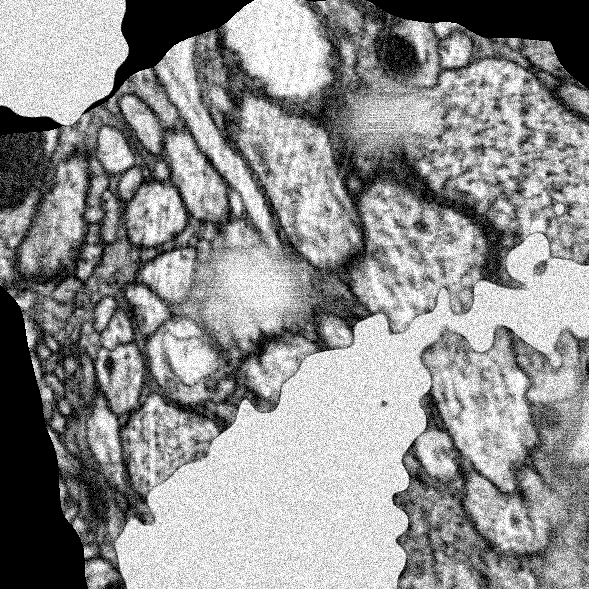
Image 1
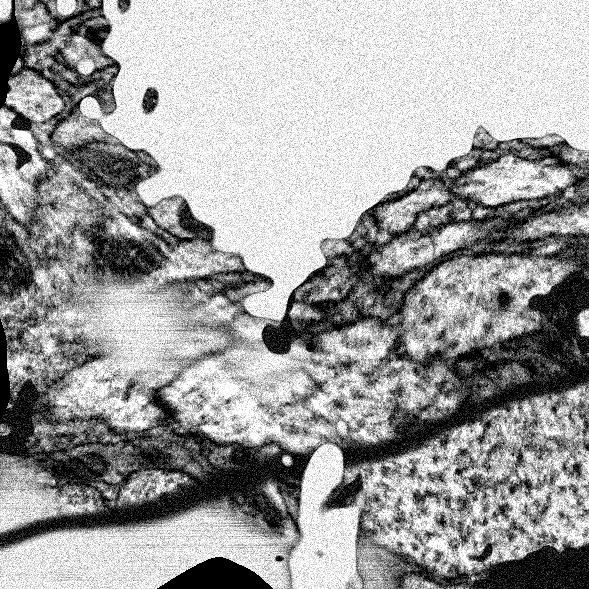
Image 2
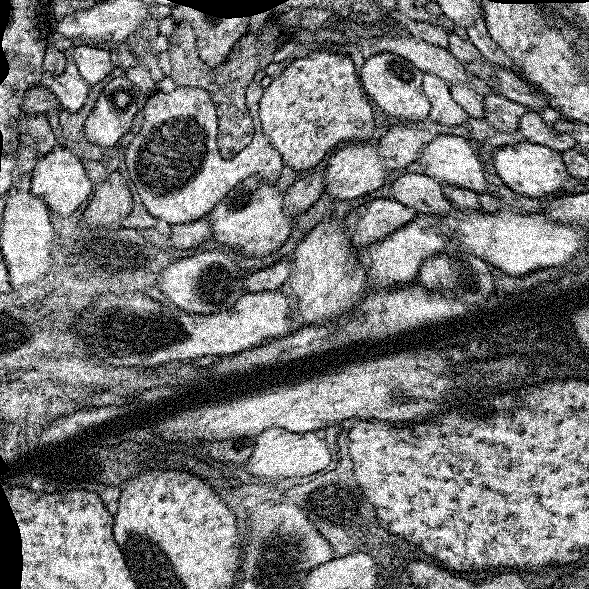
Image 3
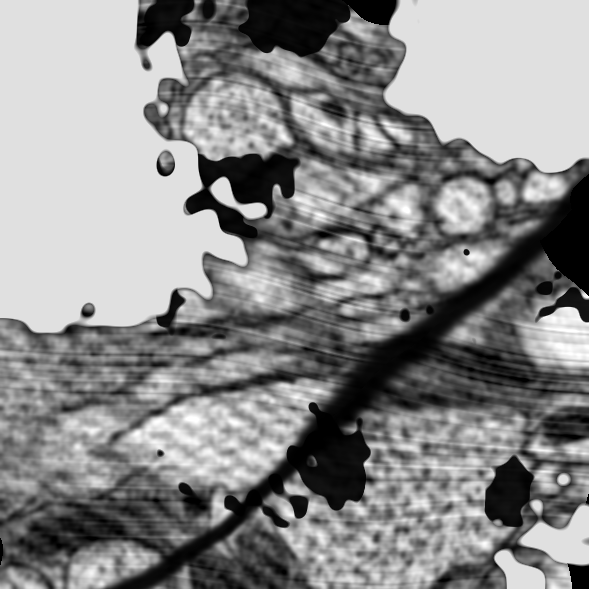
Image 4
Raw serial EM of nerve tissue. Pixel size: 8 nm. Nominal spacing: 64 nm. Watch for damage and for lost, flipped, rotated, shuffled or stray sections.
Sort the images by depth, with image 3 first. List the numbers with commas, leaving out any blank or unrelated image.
3, 2, 4, 1

